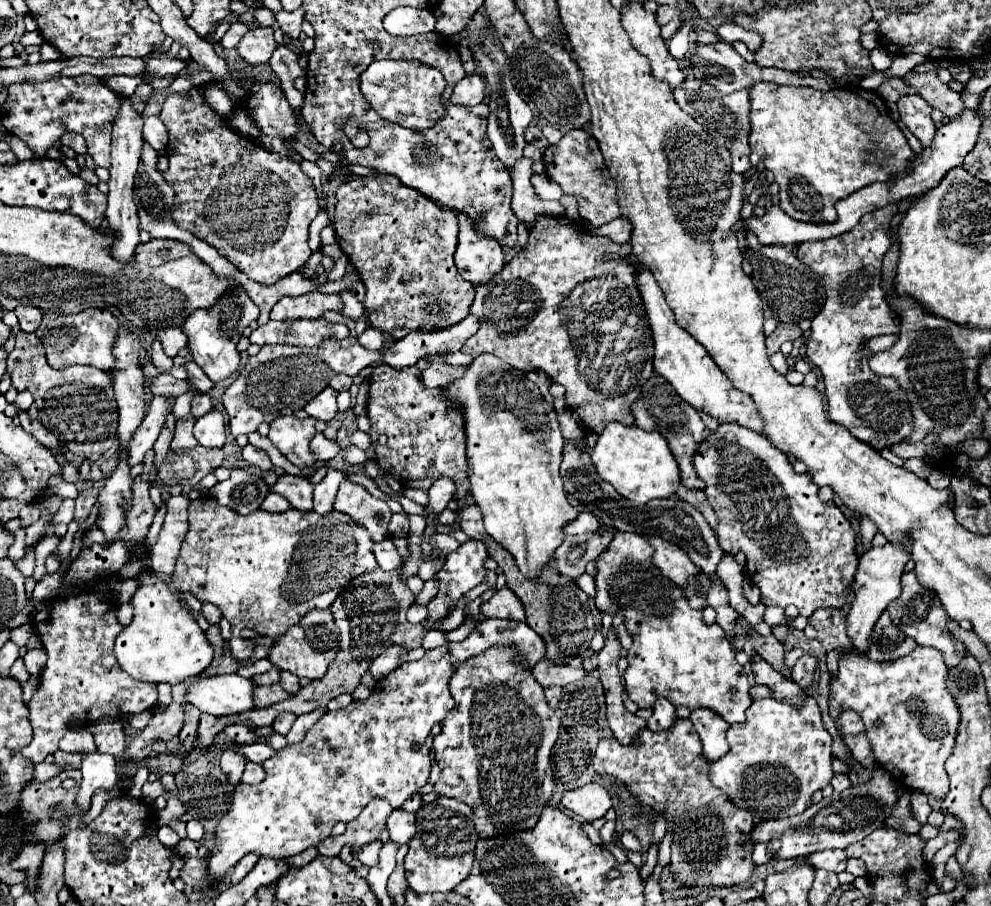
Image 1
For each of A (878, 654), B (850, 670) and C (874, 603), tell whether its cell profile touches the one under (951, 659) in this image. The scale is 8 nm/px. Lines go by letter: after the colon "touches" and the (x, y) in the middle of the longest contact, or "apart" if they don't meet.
A: touches (893, 622)
B: touches (938, 651)
C: touches (900, 592)

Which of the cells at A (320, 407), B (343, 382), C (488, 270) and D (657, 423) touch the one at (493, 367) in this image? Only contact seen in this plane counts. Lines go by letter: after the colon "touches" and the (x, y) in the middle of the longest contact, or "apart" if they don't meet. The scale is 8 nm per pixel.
A: apart
B: apart
C: apart
D: apart

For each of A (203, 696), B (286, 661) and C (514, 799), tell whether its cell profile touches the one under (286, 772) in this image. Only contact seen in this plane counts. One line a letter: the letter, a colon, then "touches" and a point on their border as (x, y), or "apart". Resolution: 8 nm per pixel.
A: apart
B: apart
C: touches (473, 657)

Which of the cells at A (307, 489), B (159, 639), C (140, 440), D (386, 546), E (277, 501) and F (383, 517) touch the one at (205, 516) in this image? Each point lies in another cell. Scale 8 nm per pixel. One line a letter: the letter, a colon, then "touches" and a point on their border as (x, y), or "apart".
A: touches (297, 509)
B: touches (173, 589)
C: apart
D: touches (373, 554)
E: touches (275, 511)
F: touches (364, 529)

